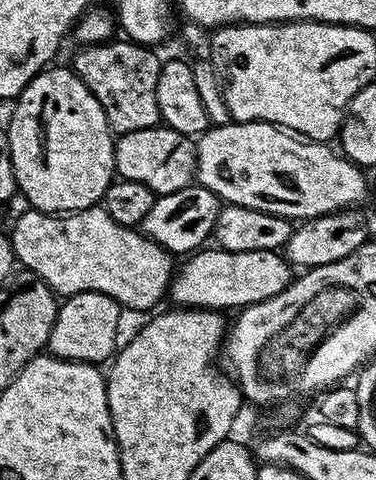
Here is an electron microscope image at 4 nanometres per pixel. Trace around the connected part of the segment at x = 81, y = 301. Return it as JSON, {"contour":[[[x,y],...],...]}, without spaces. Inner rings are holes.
{"contour":[[[88,291],[68,296],[57,308],[57,320],[51,329],[48,354],[55,359],[69,359],[72,363],[104,364],[114,358],[118,350],[117,330],[121,327],[121,304],[103,293]]]}

